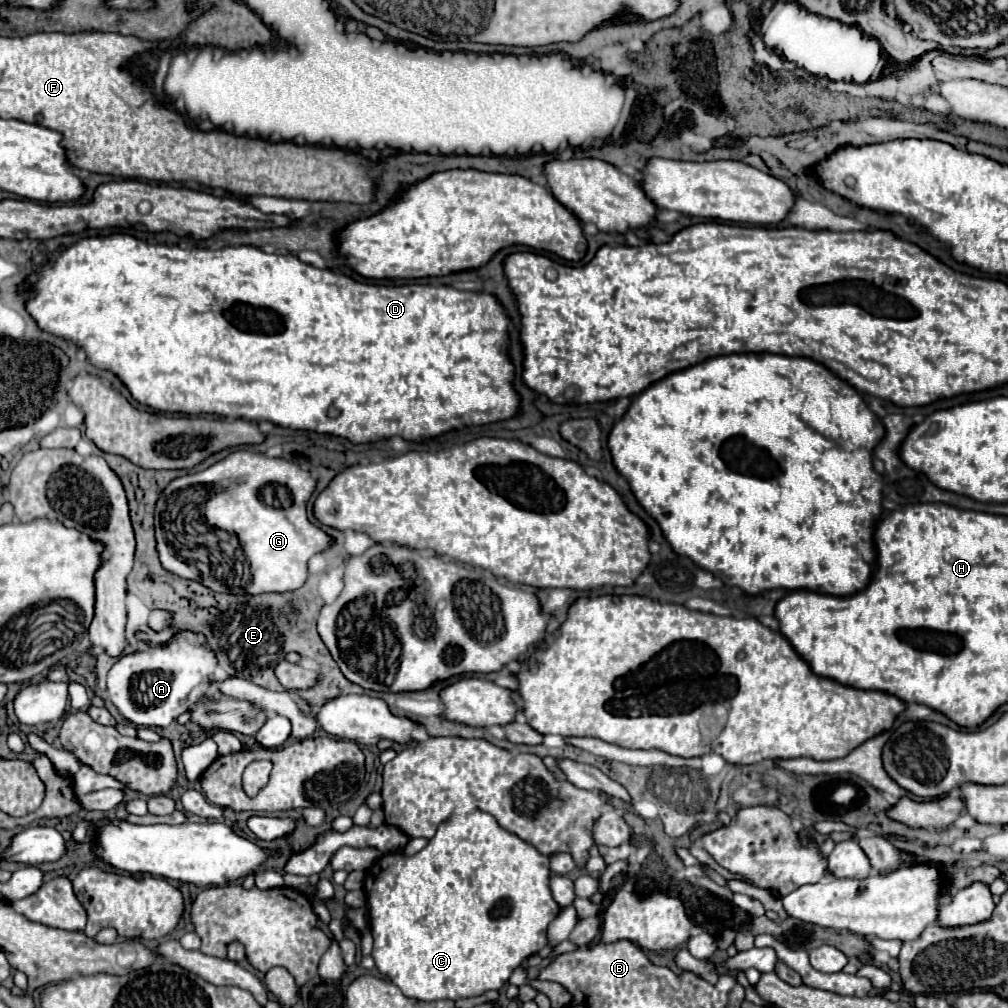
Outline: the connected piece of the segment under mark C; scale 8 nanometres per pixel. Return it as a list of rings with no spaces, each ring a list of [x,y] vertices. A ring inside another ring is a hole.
[[[455,808],[453,814],[439,824],[435,836],[429,840],[429,844],[419,850],[413,856],[407,856],[403,852],[389,852],[383,854],[367,872],[365,872],[365,894],[367,894],[367,908],[369,908],[369,926],[371,926],[371,934],[373,934],[373,960],[375,966],[381,974],[385,974],[407,998],[411,1000],[421,1000],[421,1002],[435,1002],[435,1000],[463,1000],[463,998],[471,998],[471,996],[479,996],[487,990],[499,990],[509,976],[513,974],[513,970],[529,956],[537,954],[541,948],[547,946],[547,926],[559,916],[561,906],[557,906],[557,902],[553,900],[551,888],[549,888],[549,858],[543,856],[541,852],[537,852],[535,846],[531,846],[529,842],[521,840],[519,836],[515,836],[513,832],[507,832],[503,826],[499,826],[499,822],[479,810],[479,808]]]

